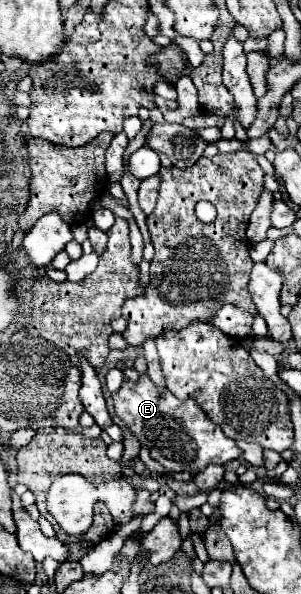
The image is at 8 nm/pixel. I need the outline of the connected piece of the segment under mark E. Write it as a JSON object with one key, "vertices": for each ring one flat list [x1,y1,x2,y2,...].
{"vertices":[[141,376,137,384,125,380,123,386,113,392,113,408,131,434,149,446,151,458,169,472,199,472,209,464,225,466,243,454,237,444,205,416,195,400,179,400,167,392,167,388,157,388,147,376]]}

